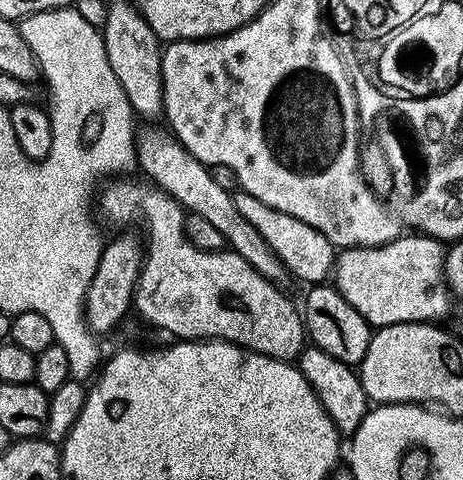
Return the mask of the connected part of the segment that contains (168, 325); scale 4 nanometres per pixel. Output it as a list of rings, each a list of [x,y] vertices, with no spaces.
[[[117,179],[110,182],[104,191],[99,195],[101,199],[101,207],[104,215],[111,221],[117,221],[119,223],[127,223],[131,218],[141,215],[143,219],[143,225],[147,228],[147,241],[145,237],[145,256],[143,258],[143,267],[141,274],[139,275],[137,286],[137,307],[141,309],[143,315],[143,321],[147,325],[156,325],[159,329],[164,329],[167,333],[172,333],[172,338],[182,339],[184,341],[201,341],[204,339],[222,339],[224,341],[231,341],[234,345],[242,345],[244,349],[252,349],[255,353],[263,353],[267,357],[276,357],[279,361],[291,361],[298,358],[299,354],[303,352],[305,348],[305,330],[303,328],[303,318],[301,316],[300,306],[294,305],[285,294],[282,293],[283,289],[278,284],[266,278],[265,275],[259,274],[253,266],[245,261],[241,255],[232,251],[220,251],[211,252],[209,250],[201,250],[189,241],[184,227],[186,223],[186,214],[184,209],[174,200],[155,185],[142,181],[143,183],[135,183],[133,181],[127,181],[131,179]]]

